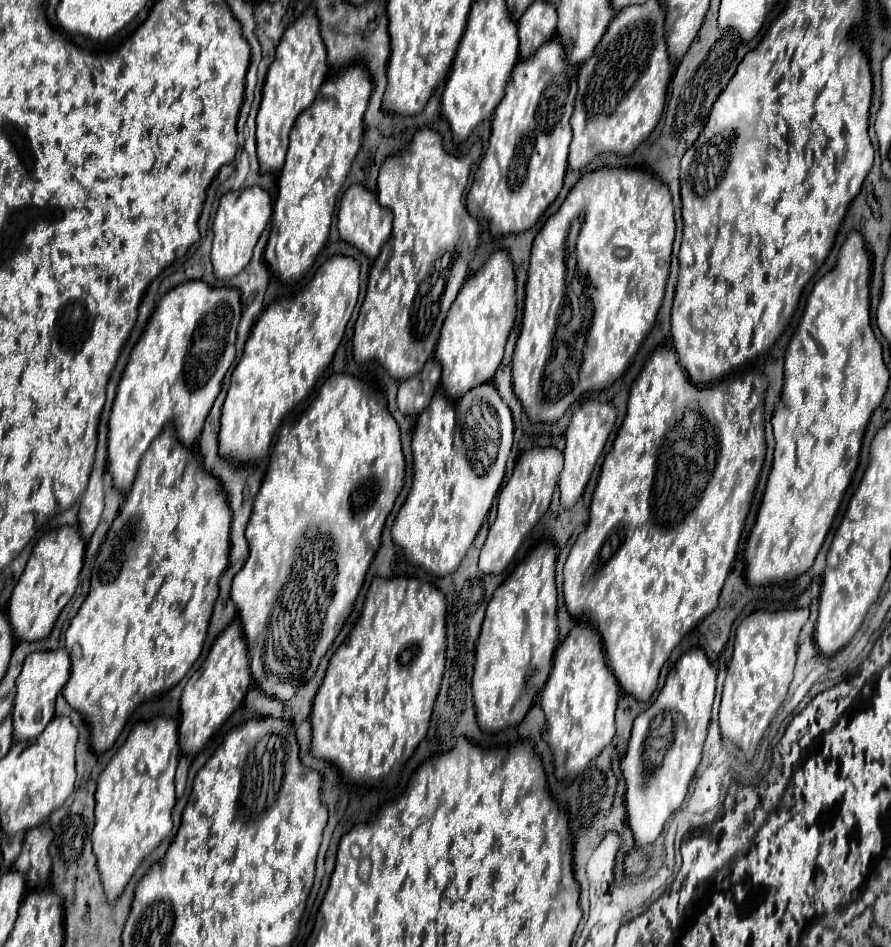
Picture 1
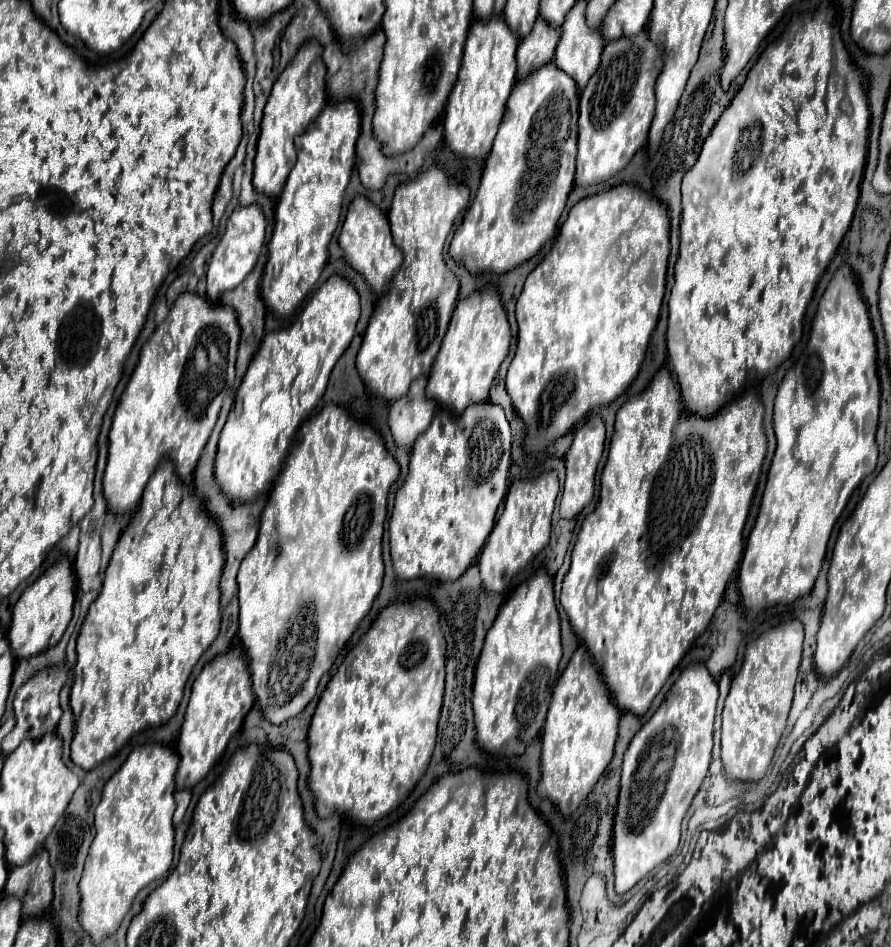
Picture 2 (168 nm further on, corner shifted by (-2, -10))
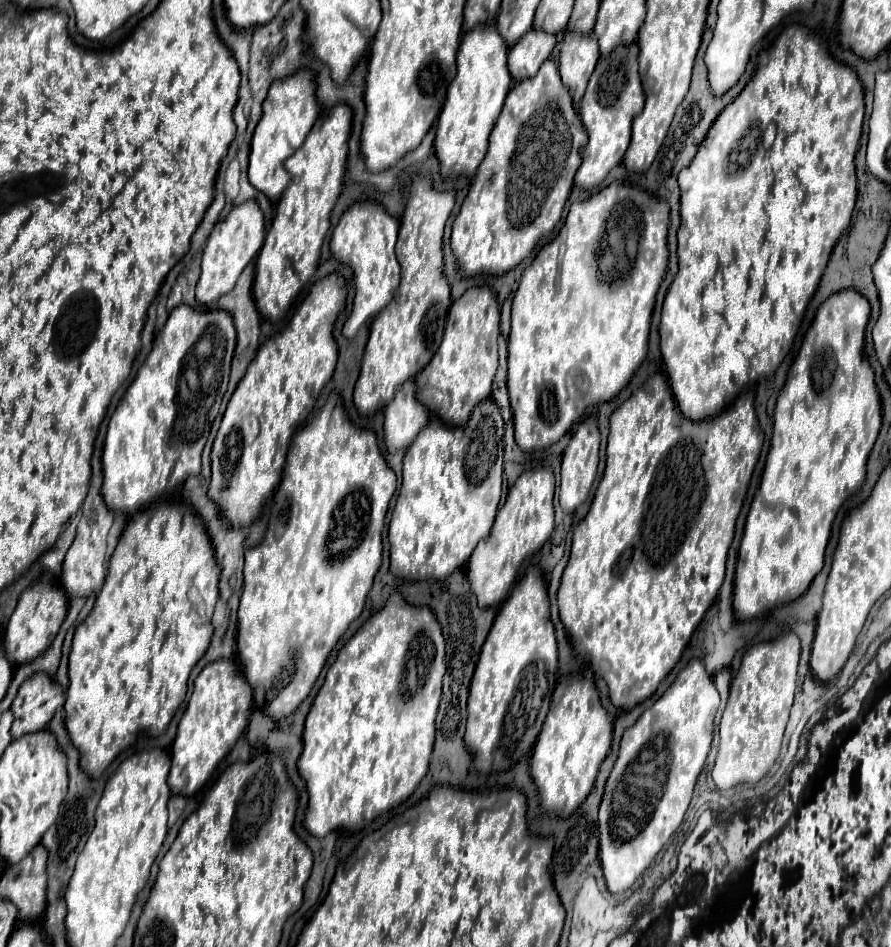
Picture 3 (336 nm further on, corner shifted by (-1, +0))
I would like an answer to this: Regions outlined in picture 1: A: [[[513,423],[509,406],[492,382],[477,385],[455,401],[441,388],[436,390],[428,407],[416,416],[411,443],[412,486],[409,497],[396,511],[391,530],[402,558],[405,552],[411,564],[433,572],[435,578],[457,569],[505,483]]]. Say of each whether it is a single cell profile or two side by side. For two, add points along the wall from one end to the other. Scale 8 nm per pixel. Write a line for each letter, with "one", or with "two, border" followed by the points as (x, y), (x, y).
A: one

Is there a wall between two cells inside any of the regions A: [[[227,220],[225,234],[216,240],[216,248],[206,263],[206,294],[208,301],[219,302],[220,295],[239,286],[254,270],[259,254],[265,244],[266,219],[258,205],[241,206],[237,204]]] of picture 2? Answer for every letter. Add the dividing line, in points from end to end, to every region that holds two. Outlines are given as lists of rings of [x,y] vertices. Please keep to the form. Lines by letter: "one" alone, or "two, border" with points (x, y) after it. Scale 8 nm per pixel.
A: one

